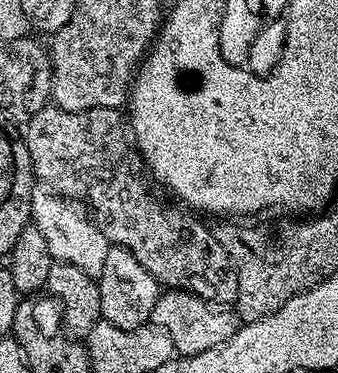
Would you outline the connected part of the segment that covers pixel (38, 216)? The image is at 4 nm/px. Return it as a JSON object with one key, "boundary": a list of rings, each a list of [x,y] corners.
{"boundary":[[[36,191],[32,195],[31,224],[42,231],[53,262],[70,263],[78,267],[78,271],[86,271],[86,275],[99,278],[110,246],[106,235],[102,235],[102,231],[92,220],[91,212],[81,202],[51,191]]]}

